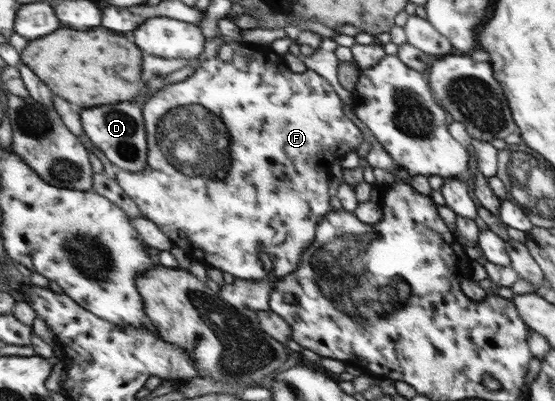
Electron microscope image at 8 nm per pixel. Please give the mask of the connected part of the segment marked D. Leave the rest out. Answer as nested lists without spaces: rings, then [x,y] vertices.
[[[136,101],[83,110],[83,130],[116,170],[142,172],[148,166],[148,132],[144,108]]]

